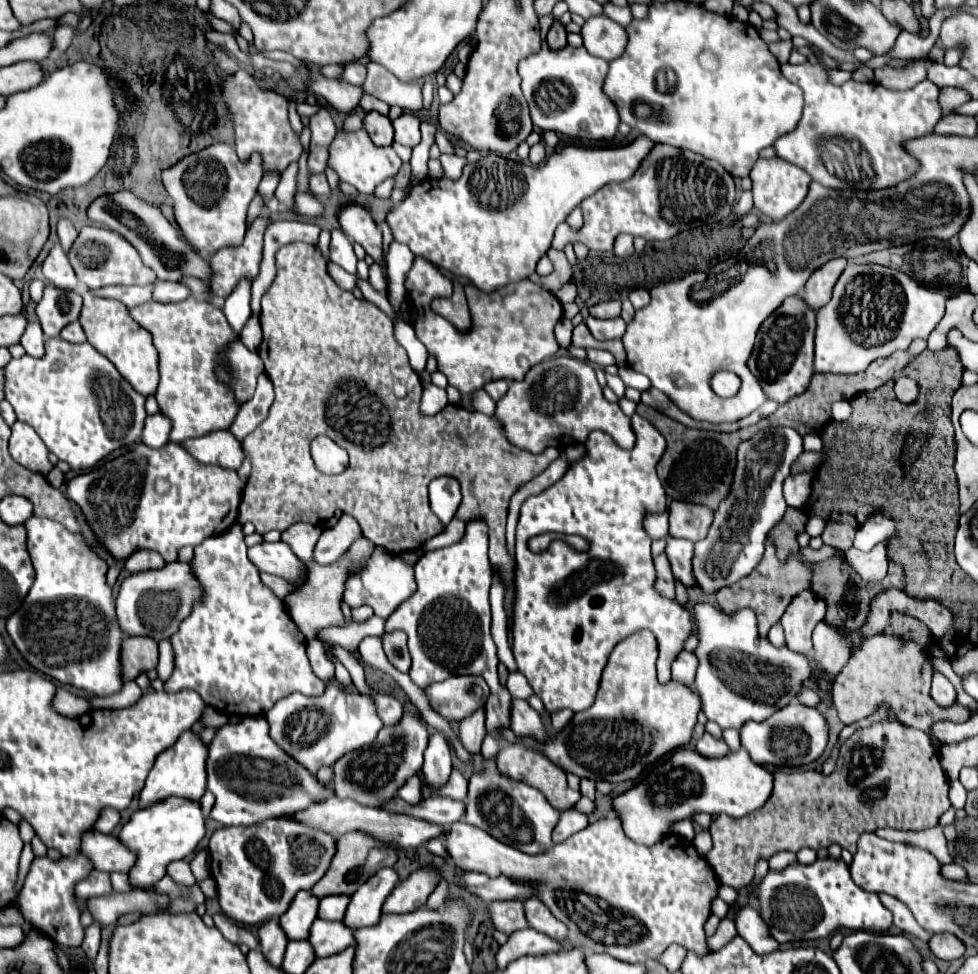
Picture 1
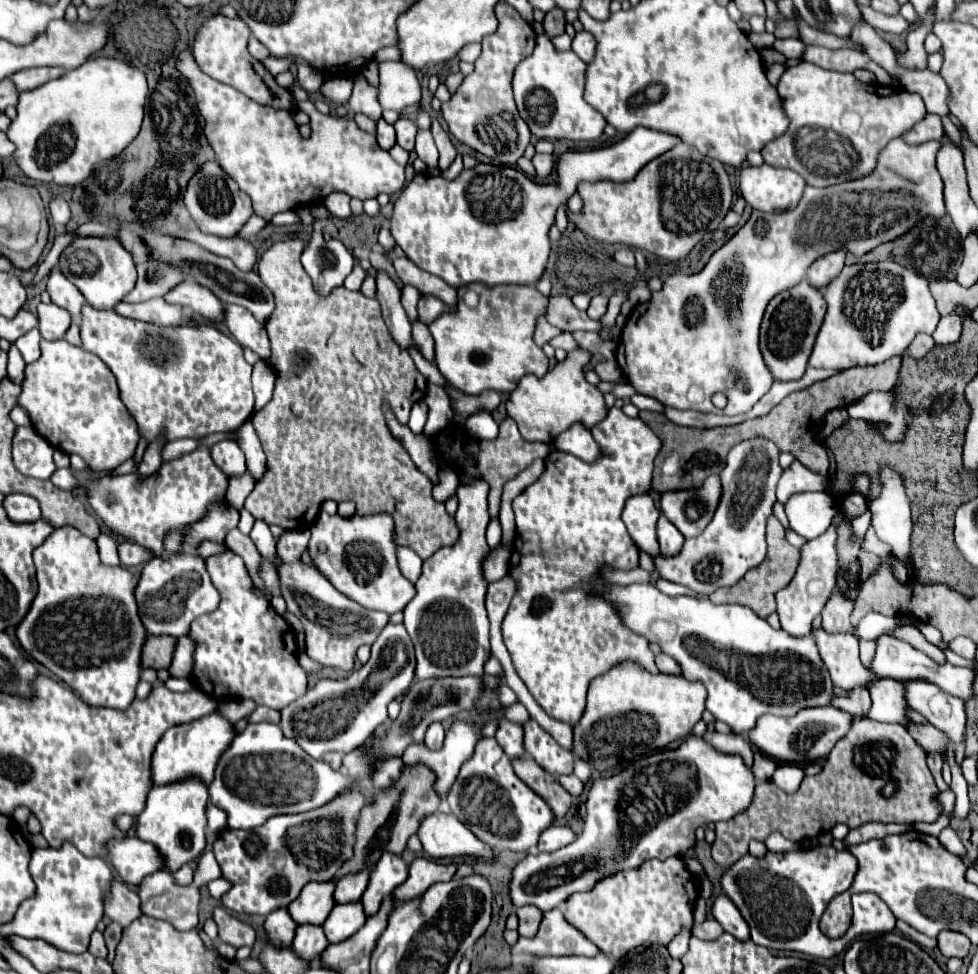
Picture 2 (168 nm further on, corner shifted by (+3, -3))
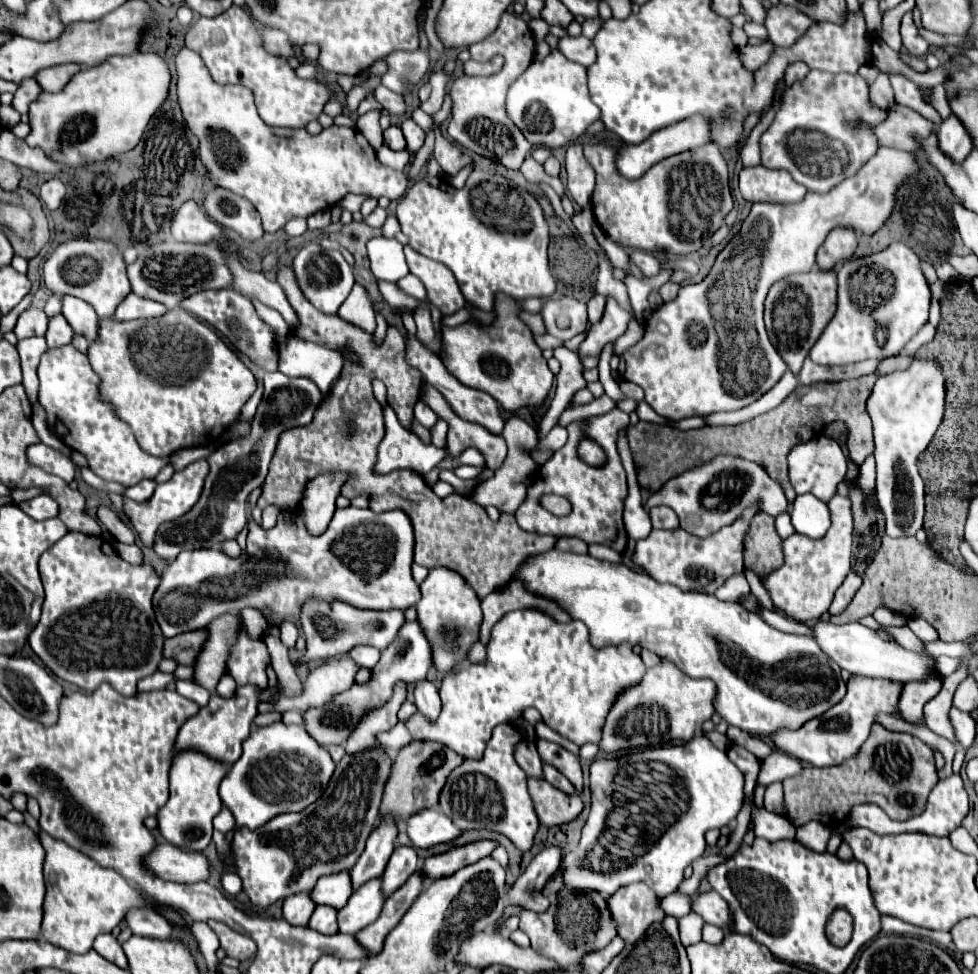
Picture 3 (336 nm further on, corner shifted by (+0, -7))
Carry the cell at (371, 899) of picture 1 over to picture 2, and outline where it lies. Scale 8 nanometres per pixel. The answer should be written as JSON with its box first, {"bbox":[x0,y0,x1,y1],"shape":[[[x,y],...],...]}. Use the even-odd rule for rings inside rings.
{"bbox":[362,851,408,915],"shape":[[[386,851],[380,857],[380,861],[376,863],[376,867],[370,875],[368,889],[362,895],[366,915],[374,915],[378,911],[382,899],[388,897],[402,881],[406,881],[406,877],[408,877],[408,865],[402,859],[402,855],[394,855],[394,853]]]}

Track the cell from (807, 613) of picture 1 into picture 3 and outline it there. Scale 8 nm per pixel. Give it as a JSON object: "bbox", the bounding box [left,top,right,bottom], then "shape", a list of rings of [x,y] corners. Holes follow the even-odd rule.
{"bbox":[765,495,853,623],"shape":[[[835,495],[829,501],[829,509],[831,509],[831,527],[827,535],[817,541],[799,533],[785,539],[783,541],[785,563],[765,579],[765,587],[775,607],[781,609],[785,617],[791,617],[799,623],[809,623],[821,617],[829,609],[837,587],[851,571],[851,543],[853,543],[851,501]]]}

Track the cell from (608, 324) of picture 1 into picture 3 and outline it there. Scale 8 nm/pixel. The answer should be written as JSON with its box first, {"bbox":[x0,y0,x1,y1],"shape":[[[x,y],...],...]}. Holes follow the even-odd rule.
{"bbox":[541,297,587,341],"shape":[[[561,297],[561,299],[547,299],[541,309],[545,327],[549,335],[567,341],[575,337],[577,333],[583,333],[587,329],[587,305],[573,299],[573,297]]]}

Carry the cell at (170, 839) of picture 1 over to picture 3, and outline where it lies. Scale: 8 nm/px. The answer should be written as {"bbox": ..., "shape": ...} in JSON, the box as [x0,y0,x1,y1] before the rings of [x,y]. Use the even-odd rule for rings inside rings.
{"bbox":[157,751,227,853],"shape":[[[185,751],[173,759],[169,771],[169,801],[157,813],[159,833],[171,845],[177,845],[185,851],[201,853],[213,835],[213,817],[221,811],[221,799],[217,795],[219,783],[227,773],[227,765],[213,761],[201,753]]]}

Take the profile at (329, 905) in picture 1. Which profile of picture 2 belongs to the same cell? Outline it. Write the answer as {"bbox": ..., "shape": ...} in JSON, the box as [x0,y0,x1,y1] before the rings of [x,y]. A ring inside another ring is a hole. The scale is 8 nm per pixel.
{"bbox":[334,871,370,903],"shape":[[[358,871],[358,873],[348,873],[336,879],[336,893],[334,899],[336,903],[342,901],[358,901],[362,897],[362,893],[368,887],[368,879],[370,879],[370,871]]]}

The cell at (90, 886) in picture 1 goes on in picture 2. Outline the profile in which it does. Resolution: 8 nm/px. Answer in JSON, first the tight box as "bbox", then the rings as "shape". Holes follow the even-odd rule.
{"bbox":[104,877,144,927],"shape":[[[120,877],[114,879],[114,889],[112,889],[110,897],[106,899],[104,915],[122,927],[128,927],[134,919],[144,915],[140,909],[138,893],[132,887],[128,887]]]}

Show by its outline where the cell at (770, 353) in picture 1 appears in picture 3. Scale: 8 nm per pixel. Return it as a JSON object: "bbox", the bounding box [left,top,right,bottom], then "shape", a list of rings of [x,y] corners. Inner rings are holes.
{"bbox":[765,269,837,375],"shape":[[[813,269],[803,275],[791,275],[787,279],[777,281],[765,301],[765,325],[773,347],[787,361],[787,367],[793,375],[799,373],[805,357],[811,347],[821,337],[827,323],[833,319],[837,307],[837,279],[835,271],[823,273]]]}

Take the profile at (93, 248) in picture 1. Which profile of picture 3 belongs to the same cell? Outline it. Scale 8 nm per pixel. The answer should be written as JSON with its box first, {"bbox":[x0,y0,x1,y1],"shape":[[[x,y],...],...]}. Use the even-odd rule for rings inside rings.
{"bbox":[45,237,131,317],"shape":[[[75,237],[61,243],[53,255],[45,261],[45,285],[59,297],[73,295],[87,301],[99,317],[113,317],[117,305],[127,297],[131,291],[127,273],[127,265],[123,261],[121,251],[115,243],[91,237]]]}

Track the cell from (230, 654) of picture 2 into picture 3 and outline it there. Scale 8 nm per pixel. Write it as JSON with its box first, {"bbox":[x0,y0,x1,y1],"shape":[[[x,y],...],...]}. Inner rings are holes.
{"bbox":[225,625,271,689],"shape":[[[241,625],[237,631],[237,641],[229,647],[229,657],[225,663],[225,673],[241,685],[255,685],[259,689],[269,687],[267,667],[271,665],[271,655],[263,639],[253,639]]]}

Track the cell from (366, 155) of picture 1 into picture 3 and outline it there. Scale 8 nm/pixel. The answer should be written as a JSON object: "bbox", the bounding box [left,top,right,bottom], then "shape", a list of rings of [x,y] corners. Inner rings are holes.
{"bbox":[175,47,407,233],"shape":[[[183,47],[177,53],[175,67],[179,105],[187,127],[199,137],[205,169],[217,185],[255,205],[265,233],[275,233],[291,217],[309,217],[333,207],[347,193],[395,201],[407,191],[407,175],[383,165],[355,127],[331,125],[319,135],[309,135],[305,129],[271,127],[259,117],[249,89],[215,83],[201,57],[191,49]],[[229,143],[235,145],[235,151],[229,151]]]}

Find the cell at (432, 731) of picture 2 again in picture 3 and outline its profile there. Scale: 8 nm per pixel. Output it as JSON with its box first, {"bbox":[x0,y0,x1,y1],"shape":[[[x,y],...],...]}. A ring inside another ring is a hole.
{"bbox":[415,681,441,721],"shape":[[[429,681],[417,683],[415,705],[417,705],[417,711],[423,713],[429,721],[437,721],[437,717],[441,713],[441,699],[439,699],[439,693],[433,683],[429,683]]]}

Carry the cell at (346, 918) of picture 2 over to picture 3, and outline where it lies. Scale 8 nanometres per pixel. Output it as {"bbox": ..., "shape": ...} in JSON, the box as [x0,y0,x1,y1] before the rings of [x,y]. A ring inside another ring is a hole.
{"bbox":[337,879,385,935],"shape":[[[371,879],[365,885],[361,885],[361,889],[357,889],[349,897],[347,905],[339,909],[337,915],[339,931],[355,935],[363,927],[371,925],[379,917],[383,901],[385,897],[381,895],[381,879]]]}

